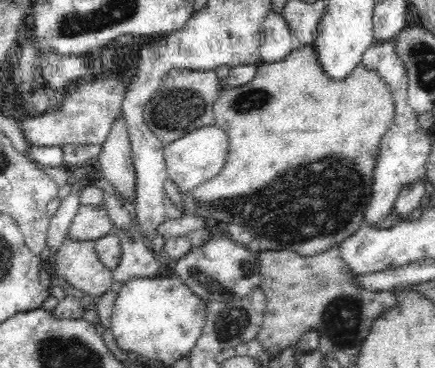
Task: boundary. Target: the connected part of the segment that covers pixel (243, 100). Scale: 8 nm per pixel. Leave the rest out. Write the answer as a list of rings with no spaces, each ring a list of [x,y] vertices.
[[[312,44],[306,45],[301,53],[293,50],[280,62],[261,62],[252,82],[241,87],[224,87],[220,98],[213,104],[214,125],[226,131],[227,134],[228,158],[226,158],[224,168],[216,176],[202,182],[200,186],[192,188],[190,192],[182,193],[183,210],[185,210],[183,213],[204,218],[216,218],[222,222],[222,225],[225,223],[242,225],[258,241],[256,247],[262,251],[288,249],[302,256],[314,256],[314,254],[324,252],[328,248],[339,247],[341,241],[352,236],[352,233],[356,232],[365,220],[366,206],[372,198],[372,182],[376,158],[378,158],[378,150],[380,150],[380,140],[390,130],[390,126],[394,122],[394,104],[395,101],[392,99],[388,85],[382,81],[376,71],[366,69],[362,62],[358,63],[345,79],[328,78],[316,60]]]

